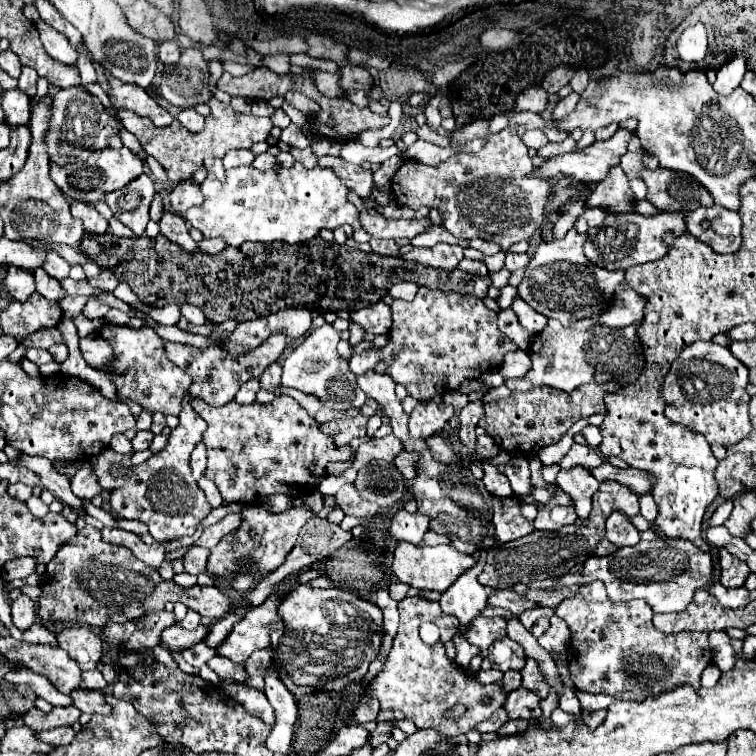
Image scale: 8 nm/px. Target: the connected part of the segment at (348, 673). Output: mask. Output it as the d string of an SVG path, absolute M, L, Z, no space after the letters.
M296 585L280 601L278 613L284 627L270 635L270 651L282 683L294 697L304 697L318 691L342 691L346 685L362 681L368 671L368 663L376 657L376 651L382 641L382 615L378 607L374 607L370 601L360 599L354 593L336 587L314 589L310 585Z

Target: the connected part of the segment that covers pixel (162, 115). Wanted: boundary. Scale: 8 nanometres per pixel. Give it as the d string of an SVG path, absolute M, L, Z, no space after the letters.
M106 69L104 73L110 83L110 101L116 111L120 109L134 111L140 117L148 117L156 127L166 127L174 121L174 117L166 109L162 109L142 87L122 83L120 79L114 79Z

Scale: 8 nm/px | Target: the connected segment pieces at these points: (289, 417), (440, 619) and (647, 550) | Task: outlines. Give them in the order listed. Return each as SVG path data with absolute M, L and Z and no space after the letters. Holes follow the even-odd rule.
M278 395L272 403L262 405L262 403L250 403L250 405L240 405L236 401L230 401L228 405L222 407L210 407L202 399L192 399L194 411L208 423L208 429L204 433L204 443L208 449L208 467L206 467L206 477L212 479L220 493L224 503L242 502L247 505L263 505L267 503L274 493L288 494L289 488L310 491L316 487L318 479L326 473L326 465L330 461L346 461L350 459L350 447L336 447L332 437L326 437L314 417L306 413L304 407L298 405L298 401L290 395Z
M420 595L404 597L398 601L400 613L400 627L394 637L394 647L388 655L382 671L367 687L367 695L376 697L382 709L398 709L404 713L406 719L412 719L418 729L436 729L444 737L456 737L460 733L468 733L476 723L488 719L496 709L502 707L508 693L502 689L502 681L482 685L476 677L472 677L466 669L458 667L454 661L446 657L444 643L458 633L456 617L446 615L438 601L424 599ZM422 621L432 621L442 631L442 637L434 645L426 645L420 641L418 627ZM490 695L492 703L482 705L482 697ZM456 703L466 705L466 713L462 719L448 719L446 711L450 711Z
M660 539L640 541L634 547L622 547L608 557L592 557L584 563L584 571L562 577L562 585L586 585L596 579L604 581L608 597L612 601L644 599L654 613L680 613L692 603L696 589L708 589L712 585L712 557L702 553L696 545L684 539Z

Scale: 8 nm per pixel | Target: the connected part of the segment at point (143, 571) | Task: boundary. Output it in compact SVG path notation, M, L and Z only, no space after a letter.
M86 525L82 531L78 531L76 537L72 537L68 543L64 543L56 555L46 565L46 573L40 579L42 595L38 599L38 617L44 621L60 621L60 623L76 623L76 625L90 625L90 627L102 627L108 621L124 621L124 619L136 619L140 615L146 615L150 611L164 609L164 603L168 601L182 601L188 609L198 611L204 617L224 617L232 609L232 599L224 595L218 587L208 585L194 585L194 587L180 587L174 581L164 581L158 573L158 569L142 563L132 555L130 549L122 545L110 545L104 543L100 537L100 531L92 525Z

